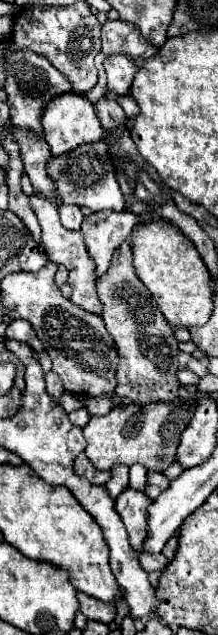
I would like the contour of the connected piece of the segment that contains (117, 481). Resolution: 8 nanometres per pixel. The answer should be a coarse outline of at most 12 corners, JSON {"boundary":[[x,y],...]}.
{"boundary":[[116,465],[106,487],[116,499],[128,487],[128,467]]}

